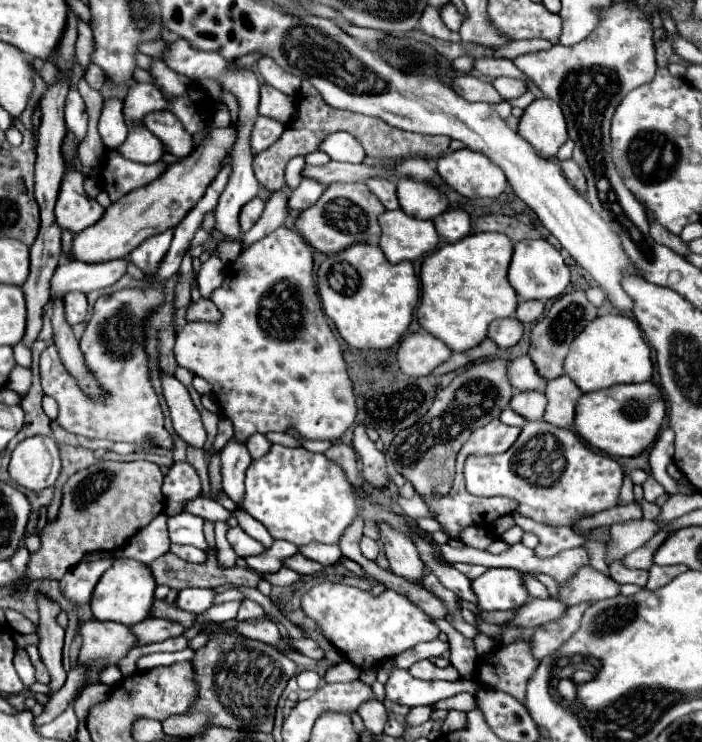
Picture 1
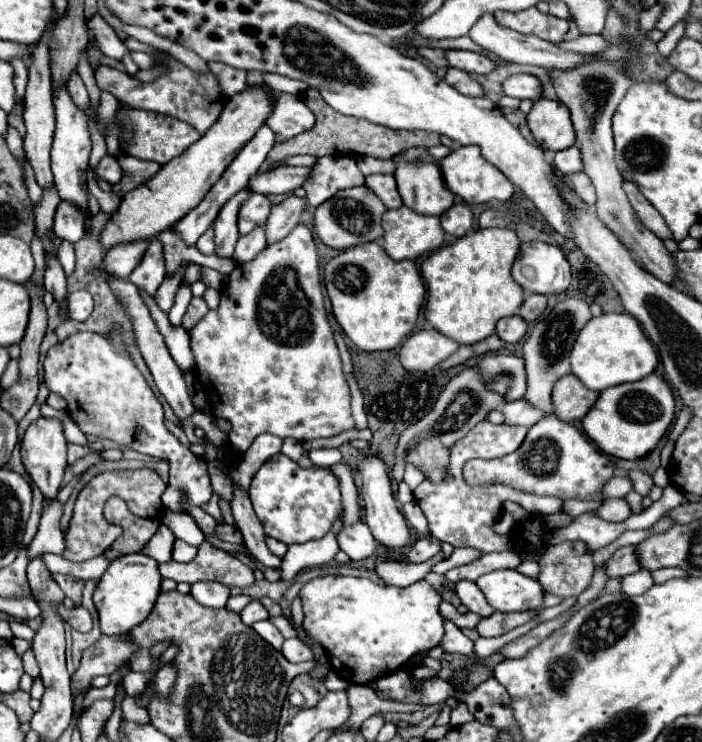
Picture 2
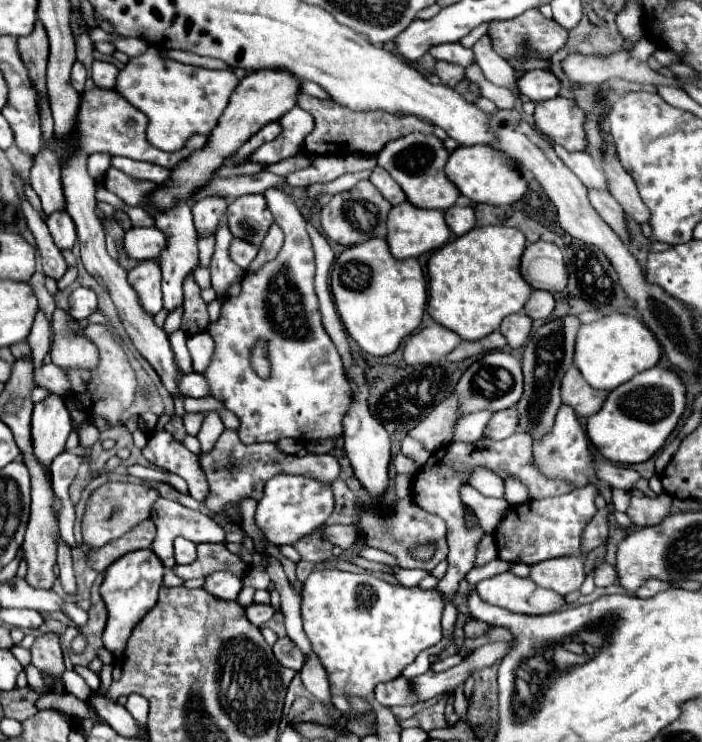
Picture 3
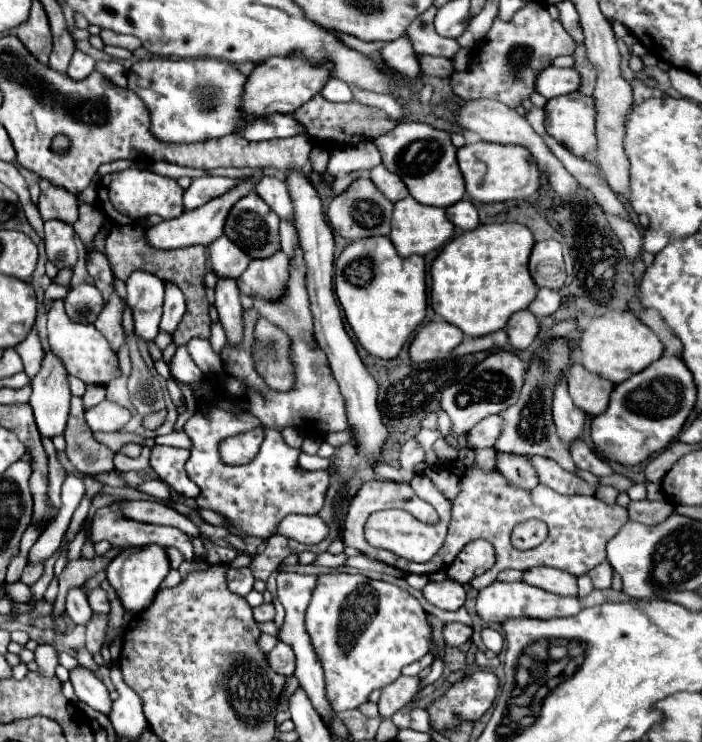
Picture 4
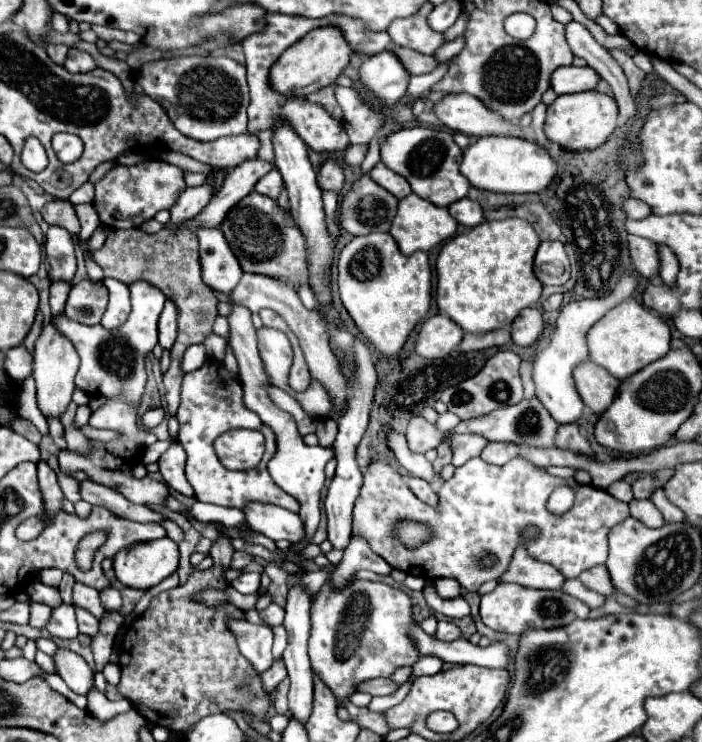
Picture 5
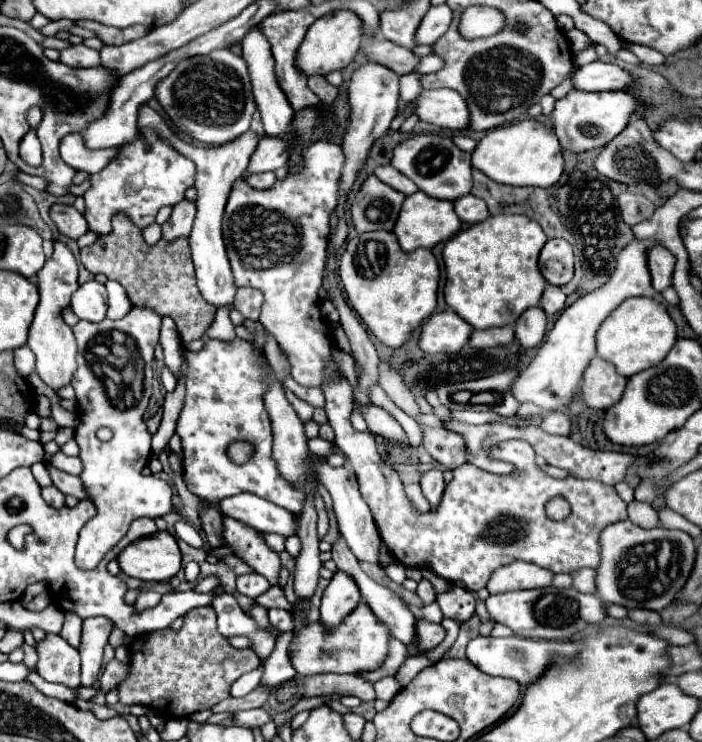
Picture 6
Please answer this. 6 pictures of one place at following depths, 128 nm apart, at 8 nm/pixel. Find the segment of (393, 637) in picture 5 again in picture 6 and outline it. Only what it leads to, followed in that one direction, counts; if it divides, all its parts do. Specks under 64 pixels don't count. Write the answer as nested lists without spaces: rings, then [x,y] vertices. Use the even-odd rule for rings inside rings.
[[[358,606],[352,616],[348,616],[338,628],[326,630],[320,622],[292,632],[292,642],[288,646],[290,662],[298,676],[312,674],[356,674],[362,670],[376,670],[388,650],[390,630],[368,610],[368,606]]]

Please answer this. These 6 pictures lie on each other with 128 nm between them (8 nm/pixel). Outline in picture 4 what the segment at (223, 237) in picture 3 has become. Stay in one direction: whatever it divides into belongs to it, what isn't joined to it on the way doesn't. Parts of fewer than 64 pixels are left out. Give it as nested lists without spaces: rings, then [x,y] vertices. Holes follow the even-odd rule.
[[[218,278],[216,284],[216,310],[220,314],[220,324],[226,332],[230,346],[242,344],[242,314],[244,308],[240,304],[240,290],[236,286],[236,280],[230,278]]]

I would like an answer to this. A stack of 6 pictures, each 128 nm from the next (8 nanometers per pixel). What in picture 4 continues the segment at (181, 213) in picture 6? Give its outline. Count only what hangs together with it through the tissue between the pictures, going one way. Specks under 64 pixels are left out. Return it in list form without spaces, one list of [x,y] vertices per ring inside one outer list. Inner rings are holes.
[[[204,176],[204,178],[194,178],[190,188],[184,190],[184,208],[194,210],[200,208],[202,204],[210,202],[212,198],[222,196],[228,192],[238,180],[234,178],[218,178],[218,176]]]

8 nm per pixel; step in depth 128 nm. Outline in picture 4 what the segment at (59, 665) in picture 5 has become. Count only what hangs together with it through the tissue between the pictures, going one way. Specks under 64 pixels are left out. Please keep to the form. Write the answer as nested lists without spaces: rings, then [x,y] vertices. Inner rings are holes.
[[[76,666],[70,670],[70,682],[74,686],[74,692],[80,702],[92,706],[94,710],[102,714],[110,714],[112,700],[108,696],[106,686],[96,678],[96,674],[84,666]]]

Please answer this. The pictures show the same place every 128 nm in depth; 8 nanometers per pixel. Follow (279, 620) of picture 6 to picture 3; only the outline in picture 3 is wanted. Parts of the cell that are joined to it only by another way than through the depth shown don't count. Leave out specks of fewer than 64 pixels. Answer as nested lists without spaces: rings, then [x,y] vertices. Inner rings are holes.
[[[250,604],[246,608],[246,614],[248,614],[248,620],[254,624],[254,626],[262,626],[266,620],[272,618],[276,610],[272,606],[266,606],[266,604]]]

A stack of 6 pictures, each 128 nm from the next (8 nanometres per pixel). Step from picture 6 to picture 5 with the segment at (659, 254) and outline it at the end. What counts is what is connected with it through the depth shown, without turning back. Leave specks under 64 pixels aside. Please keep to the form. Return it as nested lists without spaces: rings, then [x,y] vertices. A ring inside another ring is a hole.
[[[628,236],[628,246],[630,246],[632,266],[638,270],[638,274],[648,278],[648,280],[652,276],[658,276],[658,272],[660,272],[658,244],[654,240],[648,240],[648,238]]]

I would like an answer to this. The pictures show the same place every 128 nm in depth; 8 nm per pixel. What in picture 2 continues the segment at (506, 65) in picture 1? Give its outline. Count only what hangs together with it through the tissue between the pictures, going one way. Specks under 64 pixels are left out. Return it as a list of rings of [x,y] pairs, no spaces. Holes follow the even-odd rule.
[[[446,50],[446,60],[450,66],[464,70],[468,74],[490,74],[496,66],[486,56],[470,52],[470,50]]]

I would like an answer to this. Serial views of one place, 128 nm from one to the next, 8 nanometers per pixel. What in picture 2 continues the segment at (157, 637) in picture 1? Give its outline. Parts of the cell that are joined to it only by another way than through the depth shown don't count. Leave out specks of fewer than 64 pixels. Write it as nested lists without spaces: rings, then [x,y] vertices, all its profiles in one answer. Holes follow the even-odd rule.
[[[102,636],[82,654],[80,668],[72,674],[72,690],[90,688],[92,676],[110,676],[122,662],[128,662],[134,652],[132,636]]]

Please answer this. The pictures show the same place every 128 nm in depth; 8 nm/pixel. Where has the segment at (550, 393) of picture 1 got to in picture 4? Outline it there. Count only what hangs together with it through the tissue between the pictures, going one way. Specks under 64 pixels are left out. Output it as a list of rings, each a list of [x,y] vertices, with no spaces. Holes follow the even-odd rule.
[[[572,364],[568,370],[568,390],[578,408],[590,416],[598,416],[608,408],[614,384],[598,374],[588,372],[582,364]]]

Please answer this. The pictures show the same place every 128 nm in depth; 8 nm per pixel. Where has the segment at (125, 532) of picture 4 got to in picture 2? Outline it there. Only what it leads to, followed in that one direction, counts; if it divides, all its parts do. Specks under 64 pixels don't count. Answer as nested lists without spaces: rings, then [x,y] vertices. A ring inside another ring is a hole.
[[[176,539],[172,550],[172,559],[177,562],[190,562],[196,556],[196,548]]]

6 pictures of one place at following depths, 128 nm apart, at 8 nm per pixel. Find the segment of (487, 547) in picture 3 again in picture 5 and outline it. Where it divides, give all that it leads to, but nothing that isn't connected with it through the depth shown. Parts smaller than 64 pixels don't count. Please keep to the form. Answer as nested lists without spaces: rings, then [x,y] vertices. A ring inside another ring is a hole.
[[[438,578],[438,580],[434,582],[434,586],[436,586],[436,592],[440,592],[440,596],[444,596],[444,598],[450,598],[450,600],[454,600],[456,596],[460,596],[460,594],[462,594],[462,590],[460,590],[460,584],[458,584],[456,580]]]

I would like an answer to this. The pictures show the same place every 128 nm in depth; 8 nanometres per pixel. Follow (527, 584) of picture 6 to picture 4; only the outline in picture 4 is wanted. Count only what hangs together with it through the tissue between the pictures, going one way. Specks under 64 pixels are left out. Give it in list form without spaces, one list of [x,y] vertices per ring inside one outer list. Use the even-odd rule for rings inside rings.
[[[536,519],[524,521],[513,529],[511,541],[519,550],[540,545],[548,536],[547,525]],[[538,566],[538,568],[530,568],[528,572],[522,574],[522,580],[548,590],[552,594],[560,594],[560,596],[576,596],[578,594],[578,586],[576,586],[576,576],[570,576],[564,570],[558,568],[548,568],[548,566]]]

